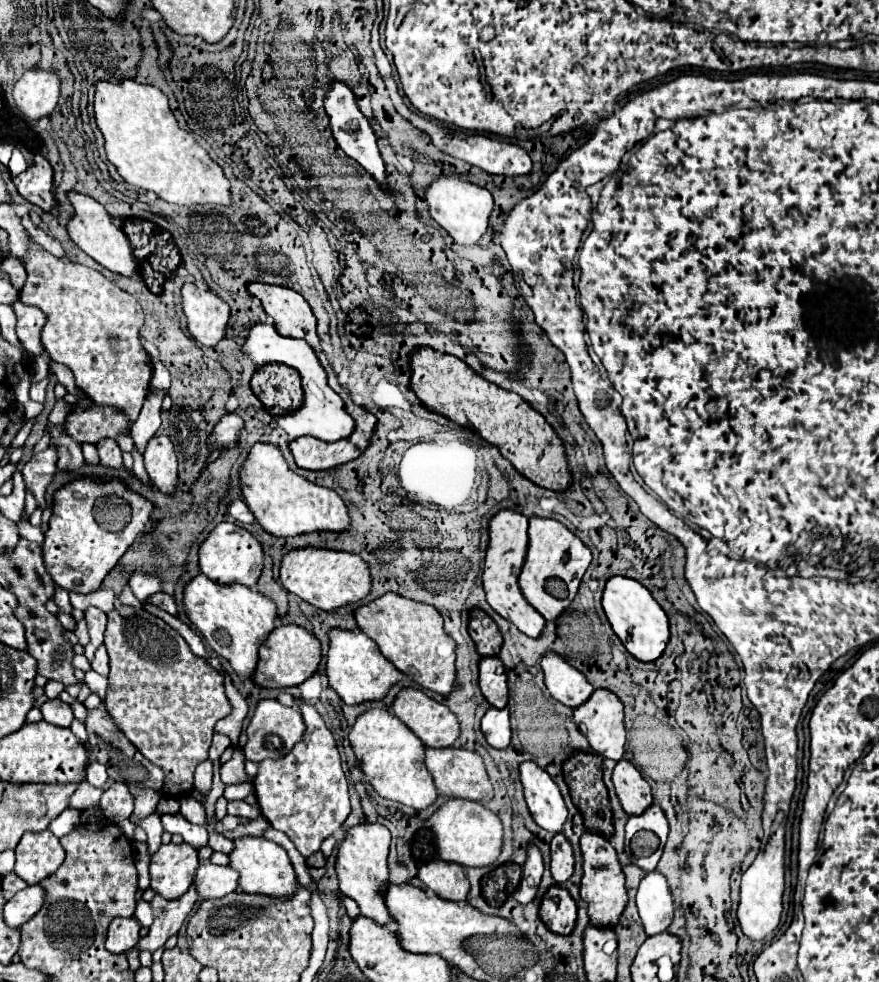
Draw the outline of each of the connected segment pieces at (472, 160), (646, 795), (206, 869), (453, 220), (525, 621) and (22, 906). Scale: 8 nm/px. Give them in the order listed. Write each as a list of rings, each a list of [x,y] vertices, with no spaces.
[[[378,52],[376,66],[378,66],[380,76],[384,78],[388,90],[390,90],[390,98],[392,98],[396,110],[398,110],[404,118],[408,118],[418,130],[426,132],[426,134],[432,138],[432,142],[434,142],[442,152],[446,152],[446,154],[450,154],[450,156],[454,156],[454,158],[458,158],[458,160],[464,160],[464,162],[468,162],[468,164],[472,164],[472,166],[476,166],[476,168],[480,168],[480,170],[484,170],[484,172],[488,172],[488,174],[518,176],[518,174],[530,172],[530,168],[532,168],[530,156],[526,154],[524,148],[520,148],[520,146],[516,146],[516,144],[512,144],[512,142],[498,140],[498,138],[490,138],[490,136],[482,136],[482,134],[480,134],[480,136],[472,136],[472,138],[458,138],[458,136],[452,136],[442,124],[438,124],[438,122],[434,122],[434,120],[428,120],[428,118],[424,118],[424,116],[420,118],[420,116],[418,116],[412,108],[408,108],[408,106],[404,104],[404,100],[400,98],[400,94],[398,94],[398,90],[396,90],[396,82],[394,82],[394,78],[392,78],[392,66],[390,66],[390,62],[388,62],[388,58],[386,58],[384,52]]]
[[[620,760],[614,768],[612,782],[618,794],[618,800],[628,816],[640,814],[652,804],[652,792],[642,774],[628,762]]]
[[[202,862],[194,874],[194,884],[198,888],[200,900],[222,898],[228,892],[238,890],[238,872],[234,872],[230,866]]]
[[[440,178],[434,180],[426,192],[430,216],[454,238],[456,244],[462,246],[474,246],[482,240],[482,236],[488,230],[488,220],[494,208],[492,194],[486,188],[480,188],[476,184],[456,180],[456,178]]]
[[[498,510],[490,522],[488,522],[488,548],[484,558],[484,570],[482,570],[482,588],[486,592],[486,602],[506,620],[510,620],[518,630],[522,630],[528,636],[540,636],[544,628],[544,618],[526,604],[526,598],[518,592],[518,572],[522,568],[522,560],[526,556],[526,544],[528,544],[528,518],[522,516],[518,510]]]
[[[28,886],[20,890],[18,894],[14,894],[14,898],[10,898],[4,904],[4,922],[12,928],[18,928],[38,912],[42,900],[44,900],[44,892],[40,886]]]

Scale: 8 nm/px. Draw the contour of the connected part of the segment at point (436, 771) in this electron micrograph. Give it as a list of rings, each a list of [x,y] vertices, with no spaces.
[[[426,748],[426,768],[430,776],[434,778],[434,784],[440,794],[446,794],[450,798],[466,798],[466,800],[490,800],[494,796],[492,784],[488,780],[486,768],[482,758],[476,752],[470,752],[466,748]]]

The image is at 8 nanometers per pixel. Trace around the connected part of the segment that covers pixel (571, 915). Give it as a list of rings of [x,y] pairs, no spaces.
[[[554,884],[540,900],[540,918],[556,934],[570,934],[576,920],[576,902],[566,888]]]

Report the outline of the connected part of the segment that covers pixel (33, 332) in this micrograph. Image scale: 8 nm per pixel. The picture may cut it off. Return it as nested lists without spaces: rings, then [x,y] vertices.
[[[16,300],[12,304],[16,316],[18,316],[18,326],[16,326],[16,334],[22,340],[22,346],[32,354],[32,356],[40,356],[44,352],[42,344],[40,344],[40,330],[42,324],[46,322],[42,316],[40,308],[34,306],[26,306],[20,300]]]

